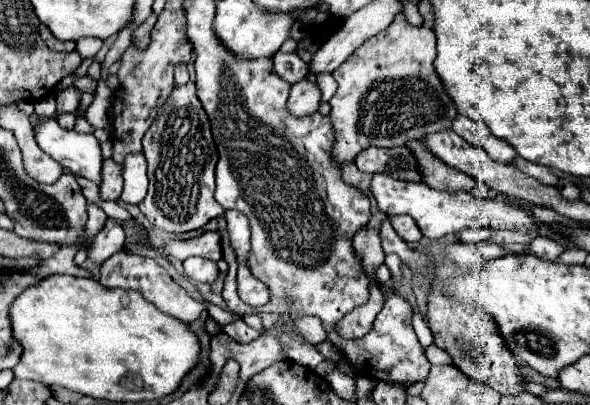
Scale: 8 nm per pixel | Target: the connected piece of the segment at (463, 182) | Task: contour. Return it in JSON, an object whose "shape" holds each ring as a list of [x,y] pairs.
{"shape":[[[411,140],[407,144],[407,148],[411,150],[411,154],[417,158],[417,166],[421,172],[421,180],[437,190],[465,190],[471,192],[475,188],[475,180],[473,176],[465,176],[463,172],[445,166],[445,162],[441,162],[439,158],[435,158],[423,144],[421,140]]]}

